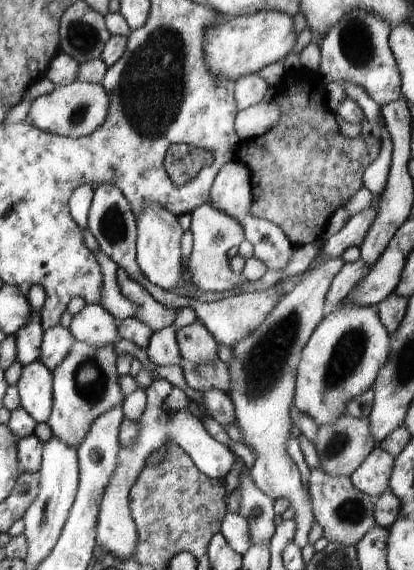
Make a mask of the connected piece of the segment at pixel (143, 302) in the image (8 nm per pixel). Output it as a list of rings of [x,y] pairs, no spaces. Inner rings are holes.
[[[123,266],[117,267],[117,281],[121,293],[139,307],[136,318],[141,323],[145,323],[153,332],[174,325],[178,309],[168,309],[157,302],[139,282],[130,278]]]

